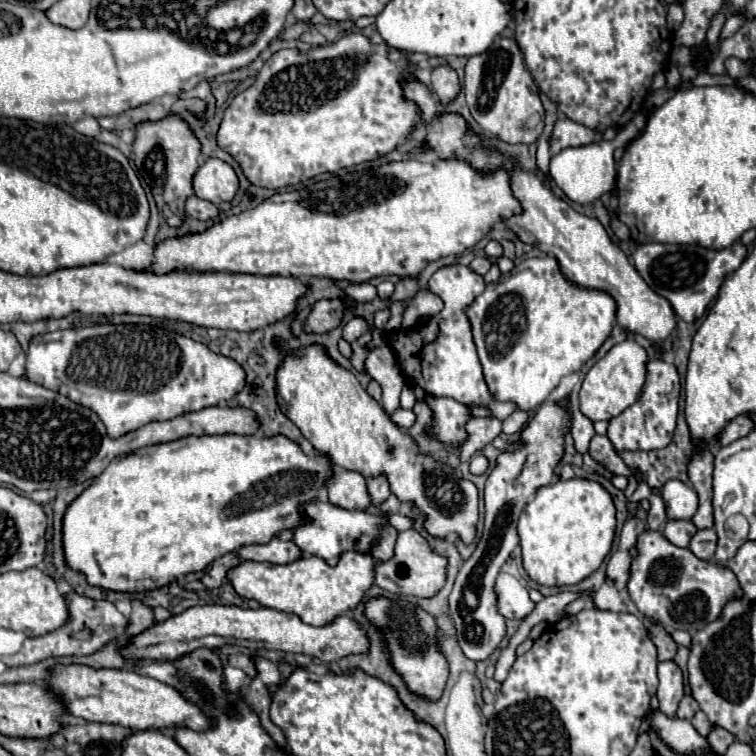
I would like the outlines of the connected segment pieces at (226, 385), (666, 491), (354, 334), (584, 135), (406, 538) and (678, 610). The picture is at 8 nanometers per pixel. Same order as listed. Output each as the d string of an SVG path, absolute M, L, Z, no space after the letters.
M88 325L80 329L64 329L36 335L26 355L26 375L30 381L52 389L78 405L92 409L106 425L108 437L116 439L136 431L150 421L166 421L182 413L200 411L204 407L230 401L244 389L244 369L230 357L212 353L206 345L196 343L178 333L152 325Z
M676 479L668 481L662 487L662 499L666 505L666 517L674 521L690 521L698 509L696 491Z
M352 317L346 325L344 325L344 339L346 341L356 341L358 337L362 337L368 331L368 321L364 317Z
M558 119L552 131L552 141L550 141L550 151L556 155L568 147L580 147L580 145L590 145L596 141L596 131L576 123L572 119Z
M408 529L398 533L394 555L388 561L374 561L374 581L378 587L392 593L432 597L446 581L446 559L432 553L418 531Z
M644 531L638 537L636 549L638 555L632 559L628 571L628 595L646 619L652 619L664 627L674 627L670 631L682 629L694 633L702 629L720 615L728 599L740 595L738 581L730 569L718 563L700 561L692 555L690 549L672 545L658 531Z

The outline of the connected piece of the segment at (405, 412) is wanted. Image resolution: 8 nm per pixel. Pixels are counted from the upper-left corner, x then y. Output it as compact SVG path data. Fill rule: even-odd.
M396 409L394 415L392 415L392 421L394 421L398 427L402 427L402 429L410 429L410 427L416 423L416 415L414 415L414 411L410 411L410 409Z

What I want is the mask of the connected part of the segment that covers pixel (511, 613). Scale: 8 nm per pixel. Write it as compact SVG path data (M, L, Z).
M506 571L498 573L494 591L496 591L496 609L506 619L524 619L534 609L534 603L528 597L528 589Z

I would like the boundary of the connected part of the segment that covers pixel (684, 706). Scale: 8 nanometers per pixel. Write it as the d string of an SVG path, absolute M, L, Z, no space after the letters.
M684 695L684 699L680 701L680 707L678 707L678 719L692 719L698 711L698 703L692 699L692 695Z

